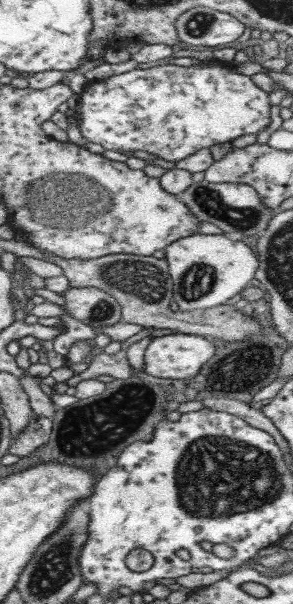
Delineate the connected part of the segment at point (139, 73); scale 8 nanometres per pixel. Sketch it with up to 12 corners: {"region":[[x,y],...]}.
{"region":[[212,59],[90,82],[88,142],[177,162],[258,135],[269,93]]}

